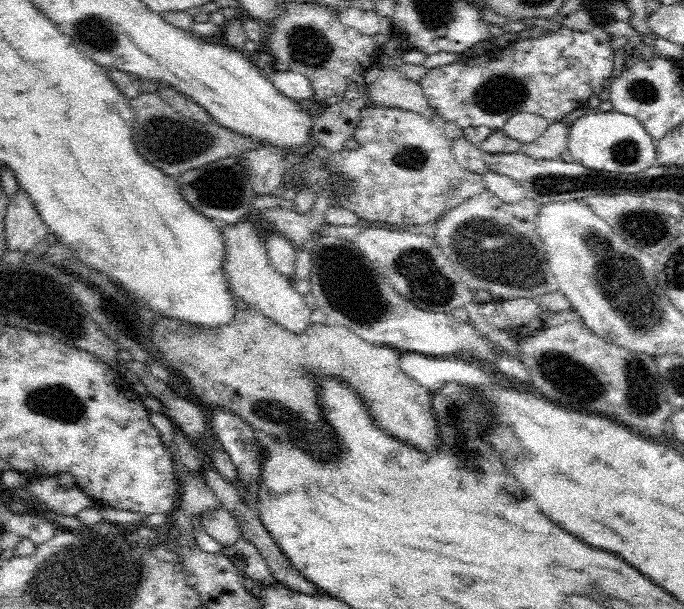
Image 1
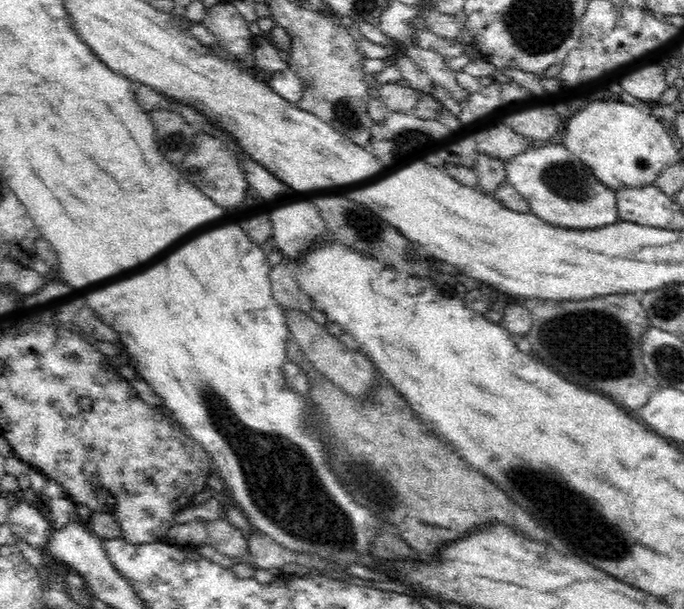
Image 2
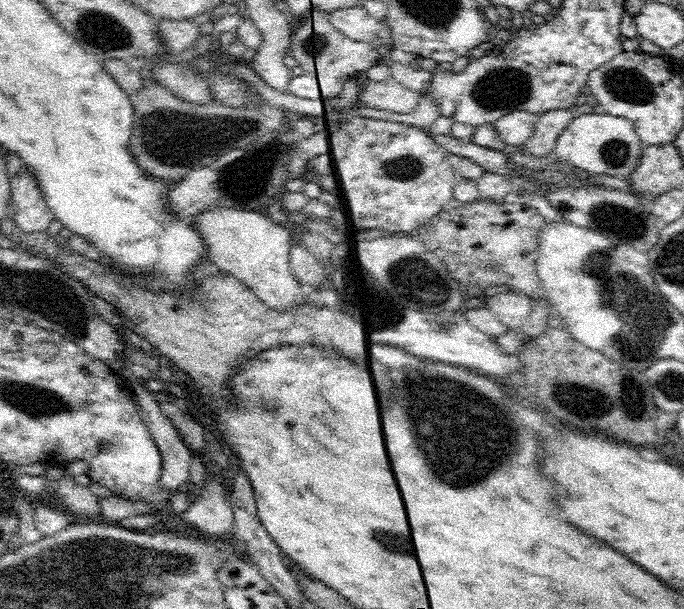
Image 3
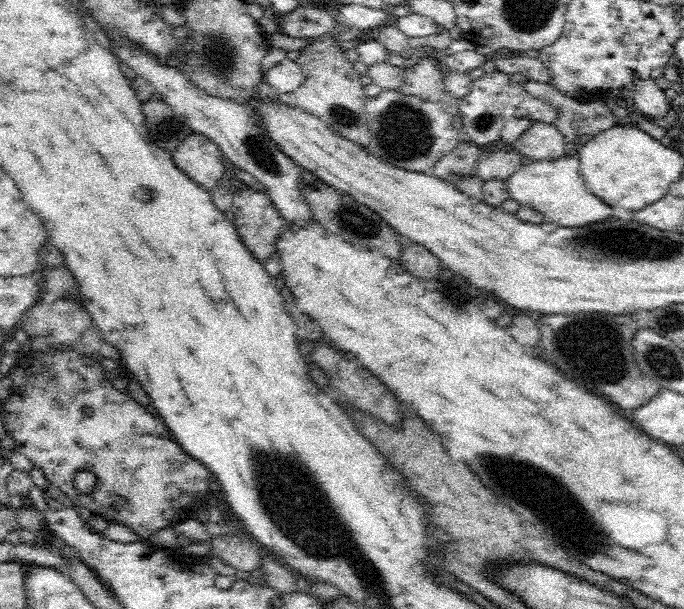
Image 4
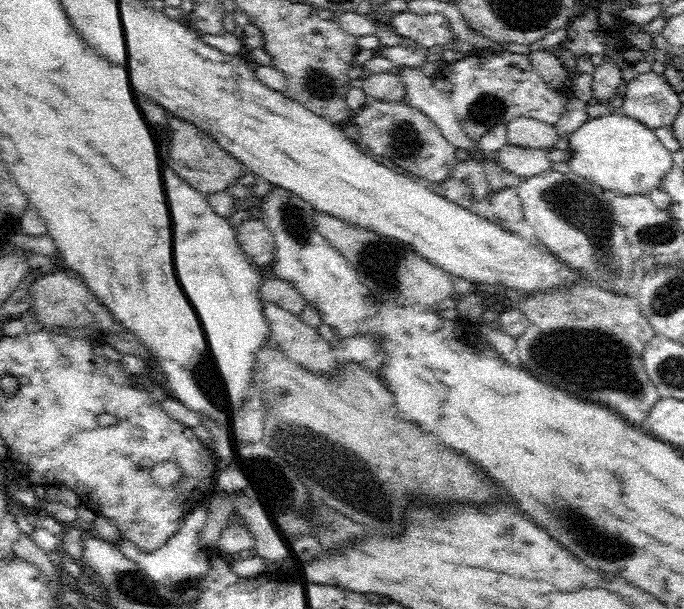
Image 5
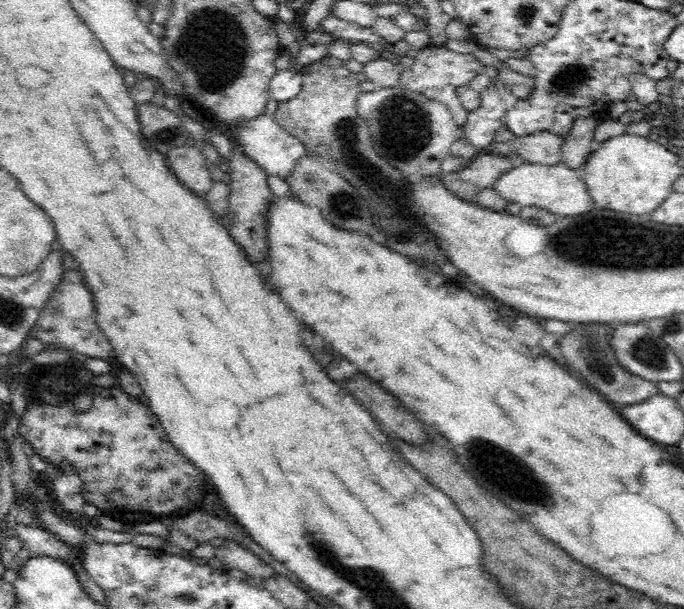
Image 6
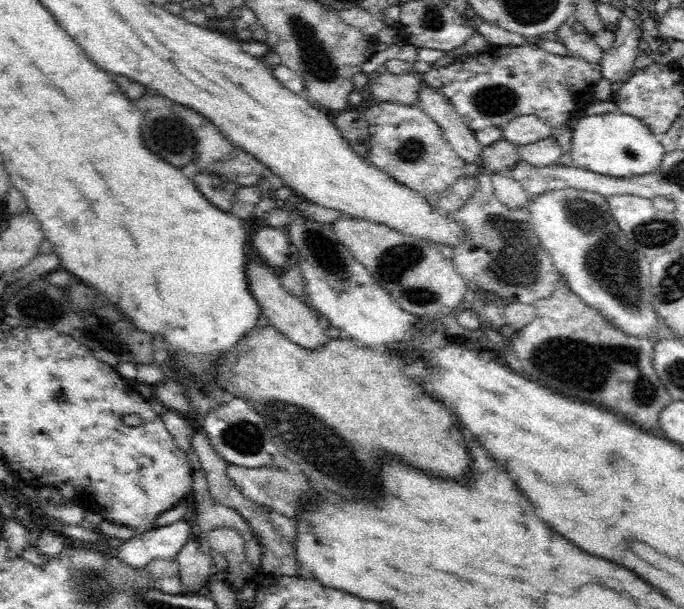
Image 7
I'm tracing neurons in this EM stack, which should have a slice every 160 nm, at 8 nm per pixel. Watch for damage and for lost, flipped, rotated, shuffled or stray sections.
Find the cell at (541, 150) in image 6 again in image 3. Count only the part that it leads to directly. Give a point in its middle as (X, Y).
(516, 128)

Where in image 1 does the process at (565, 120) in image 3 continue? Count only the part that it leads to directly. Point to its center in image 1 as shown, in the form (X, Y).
(552, 145)

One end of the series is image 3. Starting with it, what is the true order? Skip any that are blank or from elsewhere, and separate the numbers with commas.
3, 1, 7, 5, 2, 4, 6

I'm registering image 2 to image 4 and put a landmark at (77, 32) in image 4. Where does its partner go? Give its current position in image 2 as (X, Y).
(82, 42)

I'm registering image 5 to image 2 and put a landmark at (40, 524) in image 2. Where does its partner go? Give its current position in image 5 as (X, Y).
(50, 533)

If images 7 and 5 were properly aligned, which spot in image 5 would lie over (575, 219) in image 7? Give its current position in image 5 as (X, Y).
(571, 220)

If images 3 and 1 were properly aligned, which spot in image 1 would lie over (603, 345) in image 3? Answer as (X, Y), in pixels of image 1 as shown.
(612, 343)

